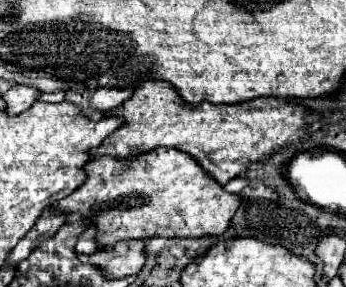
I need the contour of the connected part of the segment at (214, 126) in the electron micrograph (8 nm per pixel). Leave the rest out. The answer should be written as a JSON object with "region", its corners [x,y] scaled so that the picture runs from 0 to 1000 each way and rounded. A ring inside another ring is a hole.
{"region":[[[425,282],[396,303],[350,373],[298,394],[303,408],[355,415],[355,436],[321,463],[286,519],[257,526],[257,540],[263,554],[292,540],[367,554],[454,512],[500,512],[552,540],[633,645],[650,645],[691,603],[714,596],[754,547],[893,477],[882,394],[887,380],[876,366],[795,338],[749,338],[679,366],[616,362],[604,352],[546,366],[500,303],[488,303],[488,289]]]}

